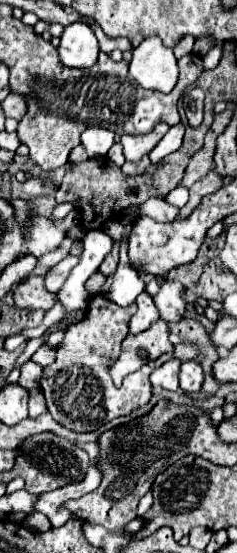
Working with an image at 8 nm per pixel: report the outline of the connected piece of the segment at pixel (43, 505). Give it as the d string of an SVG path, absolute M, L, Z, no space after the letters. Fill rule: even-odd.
M92 460L90 468L88 468L88 474L86 474L86 478L82 482L70 484L70 486L62 486L58 490L42 494L38 498L38 502L36 502L36 510L42 512L44 516L48 516L52 526L62 526L62 524L66 524L70 519L76 518L64 508L64 502L82 498L84 494L96 490L98 484L100 484L100 478L102 478L102 472L98 470L96 460Z

